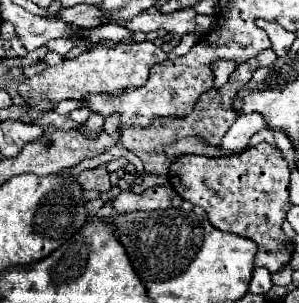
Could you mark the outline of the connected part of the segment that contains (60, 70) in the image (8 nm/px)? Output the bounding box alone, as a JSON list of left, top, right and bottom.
[17,40,167,120]

